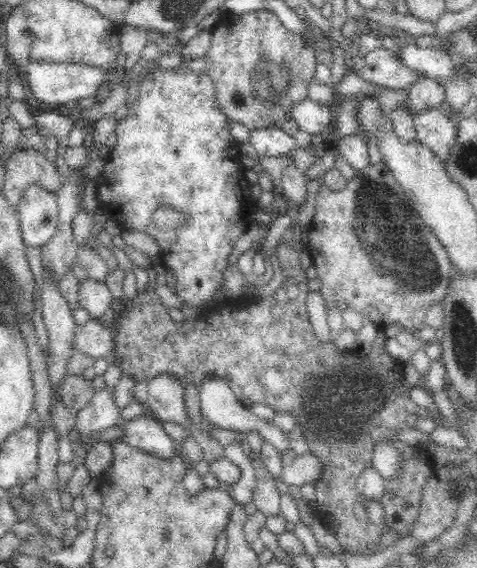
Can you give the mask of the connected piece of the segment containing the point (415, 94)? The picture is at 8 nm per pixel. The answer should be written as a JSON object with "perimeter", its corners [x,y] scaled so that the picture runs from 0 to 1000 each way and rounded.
{"perimeter":[[[893,134],[874,141],[855,155],[855,176],[868,195],[925,192],[933,180],[933,153],[927,146]]]}

